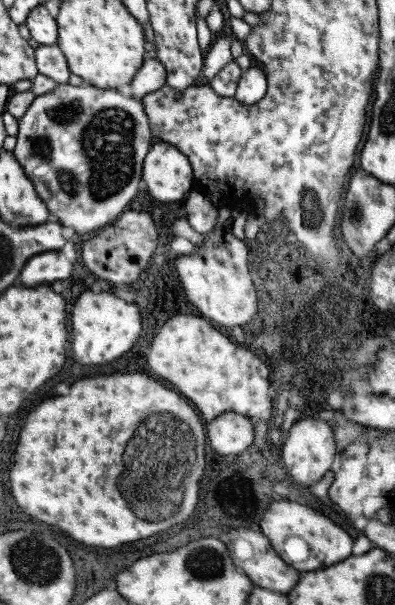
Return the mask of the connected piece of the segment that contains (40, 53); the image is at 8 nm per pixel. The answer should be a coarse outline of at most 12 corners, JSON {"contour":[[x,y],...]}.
{"contour":[[57,44],[33,49],[37,72],[63,85],[71,73]]}

